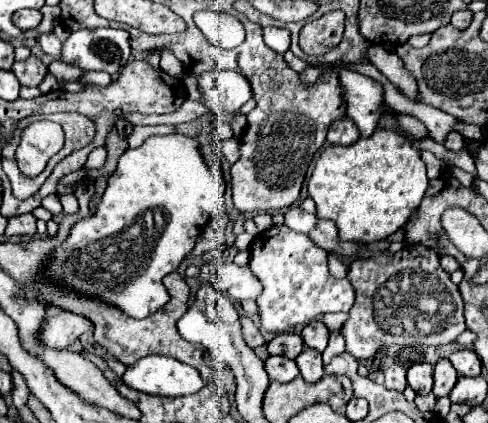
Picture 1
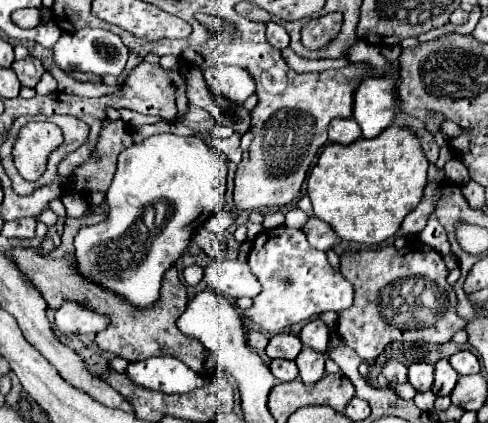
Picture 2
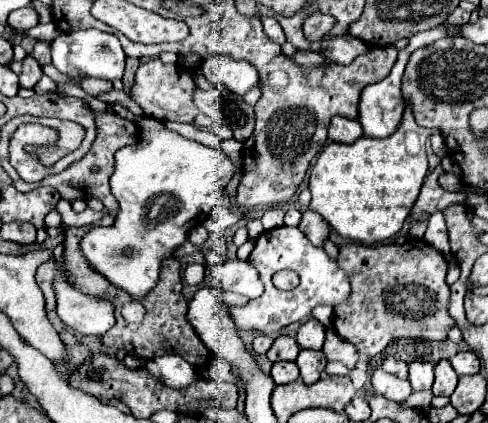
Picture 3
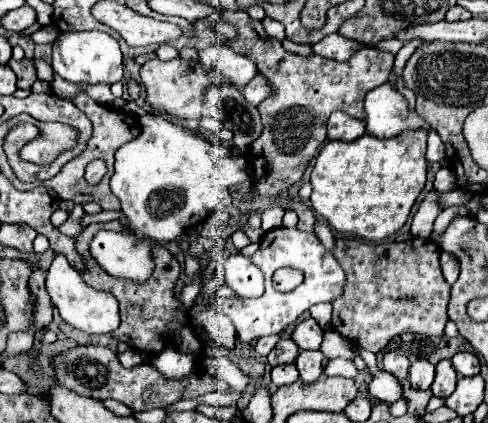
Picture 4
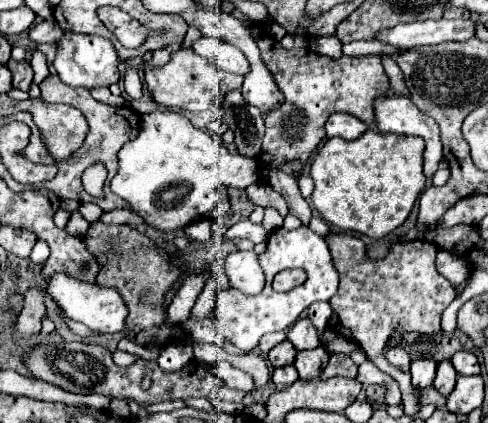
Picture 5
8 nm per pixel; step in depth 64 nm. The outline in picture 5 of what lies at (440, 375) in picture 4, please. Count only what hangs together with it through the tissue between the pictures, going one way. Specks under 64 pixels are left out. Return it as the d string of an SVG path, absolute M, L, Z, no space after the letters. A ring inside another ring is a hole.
M444 360L438 364L438 370L436 370L436 378L434 378L434 388L436 392L440 392L444 398L452 392L454 384L456 384L456 378L458 374L454 372L454 366L450 360Z

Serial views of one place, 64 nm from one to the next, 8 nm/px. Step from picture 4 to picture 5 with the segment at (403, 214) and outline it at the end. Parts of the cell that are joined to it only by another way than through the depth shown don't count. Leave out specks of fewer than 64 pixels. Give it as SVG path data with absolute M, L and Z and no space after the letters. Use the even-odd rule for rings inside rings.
M332 114L326 122L326 134L328 134L328 140L318 150L318 154L312 162L312 172L310 172L312 180L314 180L314 192L310 196L314 208L320 212L320 216L328 224L332 224L338 230L364 234L372 240L386 238L398 226L404 224L410 210L414 208L416 198L424 190L424 182L426 182L424 170L422 170L424 140L418 136L396 136L396 134L382 136L376 130L368 130L368 126L362 120L358 120L356 116L350 116L350 114Z

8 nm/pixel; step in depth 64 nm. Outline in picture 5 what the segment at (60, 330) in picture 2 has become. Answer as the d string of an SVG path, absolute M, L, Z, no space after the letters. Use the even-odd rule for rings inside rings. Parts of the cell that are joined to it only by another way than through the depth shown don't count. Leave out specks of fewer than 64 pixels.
M54 272L48 280L48 288L46 288L48 296L60 306L60 310L64 312L66 318L70 318L72 322L80 322L86 328L90 328L92 332L100 332L100 334L114 334L120 332L124 328L124 318L126 318L126 308L124 308L124 300L120 298L118 292L114 292L112 288L100 288L96 284L90 282L82 282L66 272Z

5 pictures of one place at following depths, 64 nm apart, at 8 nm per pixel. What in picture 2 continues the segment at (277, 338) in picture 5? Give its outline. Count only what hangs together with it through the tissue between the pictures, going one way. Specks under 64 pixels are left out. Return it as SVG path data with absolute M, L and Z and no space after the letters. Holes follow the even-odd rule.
M250 330L248 332L248 346L254 348L254 350L264 350L268 344L268 336L266 334L260 334L258 330Z

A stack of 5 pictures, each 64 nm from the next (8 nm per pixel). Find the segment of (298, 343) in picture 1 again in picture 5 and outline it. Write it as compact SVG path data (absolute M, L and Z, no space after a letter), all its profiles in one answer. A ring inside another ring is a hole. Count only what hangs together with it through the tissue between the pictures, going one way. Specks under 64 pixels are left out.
M284 340L284 342L276 344L276 346L268 352L268 360L270 360L270 364L272 364L274 368L278 368L278 366L288 366L288 364L294 364L296 354L298 354L298 350L294 348L294 344L288 342L288 340Z

